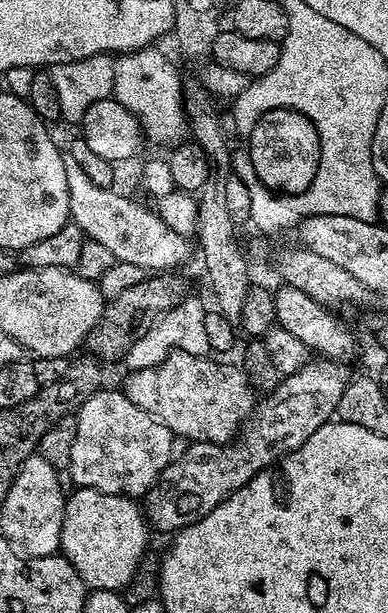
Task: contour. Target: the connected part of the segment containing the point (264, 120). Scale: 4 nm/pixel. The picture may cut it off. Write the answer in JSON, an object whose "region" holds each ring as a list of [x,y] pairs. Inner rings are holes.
{"region":[[[293,109],[267,111],[247,135],[251,162],[262,183],[276,194],[295,194],[307,191],[319,167],[321,140],[317,127],[302,113]]]}

